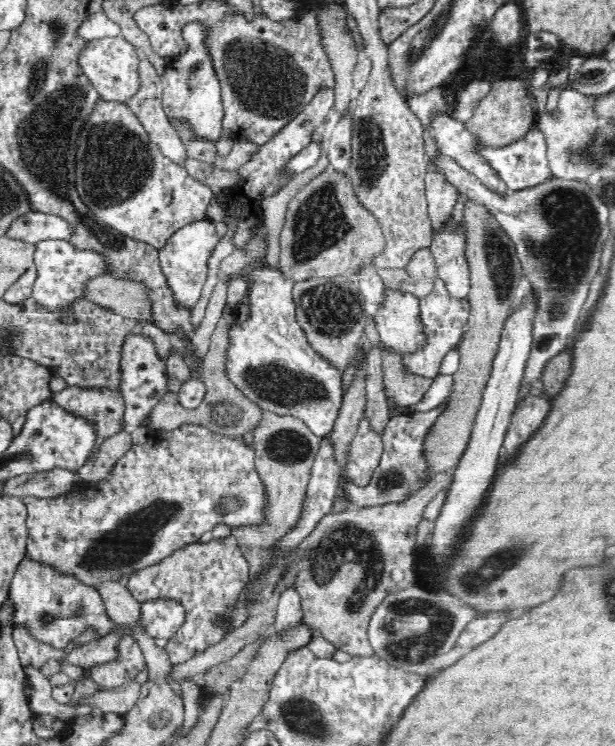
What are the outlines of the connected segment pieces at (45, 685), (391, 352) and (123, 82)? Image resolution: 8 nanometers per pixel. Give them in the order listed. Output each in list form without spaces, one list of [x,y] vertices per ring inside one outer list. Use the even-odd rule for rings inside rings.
[[[32,665],[23,667],[24,674],[30,676],[31,686],[25,693],[29,699],[29,706],[33,714],[49,714],[56,719],[68,721],[73,716],[70,708],[73,706],[60,705],[52,697],[52,685],[39,671],[34,670]]]
[[[383,341],[380,345],[380,356],[382,391],[386,398],[404,408],[413,409],[416,402],[420,402],[420,398],[430,390],[432,379],[416,376],[414,371],[406,367],[402,353]]]
[[[122,35],[88,40],[88,44],[80,50],[78,63],[82,67],[82,73],[96,87],[98,96],[125,103],[125,100],[137,90],[137,52],[138,50]]]

